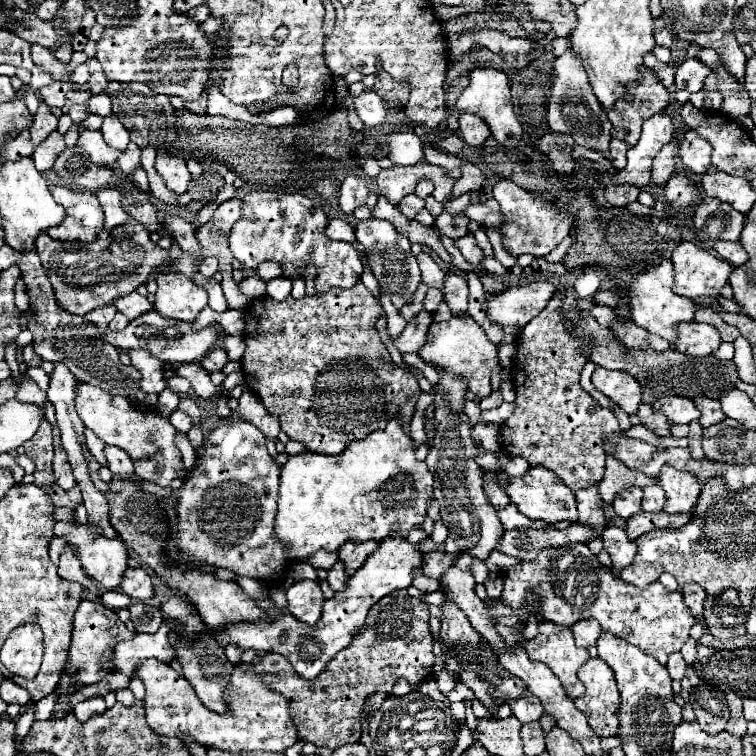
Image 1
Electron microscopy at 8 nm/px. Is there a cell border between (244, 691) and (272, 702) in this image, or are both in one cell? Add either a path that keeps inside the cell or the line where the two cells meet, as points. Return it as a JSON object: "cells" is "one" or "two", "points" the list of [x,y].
{"cells":"one","points":[[259,690]]}

